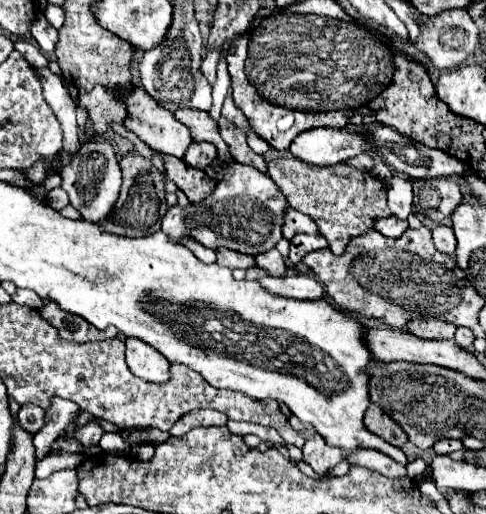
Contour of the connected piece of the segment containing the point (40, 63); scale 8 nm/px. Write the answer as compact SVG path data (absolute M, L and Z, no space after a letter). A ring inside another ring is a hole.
M18 41L18 43L16 43L16 51L20 51L20 55L22 55L34 69L44 69L44 67L48 67L48 59L46 59L34 45L30 45L28 41Z

